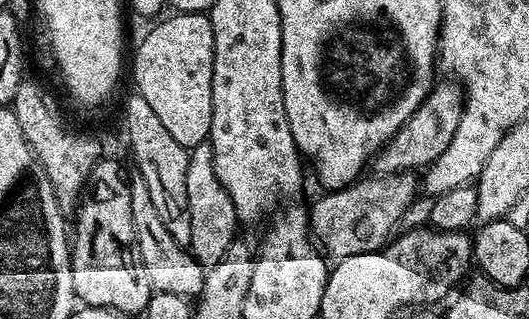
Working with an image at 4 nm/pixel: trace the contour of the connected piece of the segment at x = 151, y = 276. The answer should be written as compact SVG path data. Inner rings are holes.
M135 175L130 180L132 194L132 226L136 226L136 246L140 250L140 262L144 266L144 274L148 274L148 282L155 292L164 294L180 294L187 298L197 298L204 290L206 273L201 264L188 251L187 245L178 244L172 234L168 234L164 222L160 222L160 214L156 214L156 205L148 194L148 186L144 178Z

